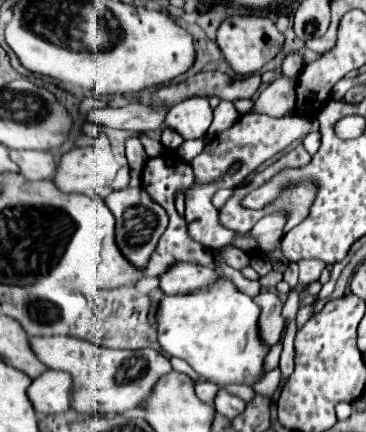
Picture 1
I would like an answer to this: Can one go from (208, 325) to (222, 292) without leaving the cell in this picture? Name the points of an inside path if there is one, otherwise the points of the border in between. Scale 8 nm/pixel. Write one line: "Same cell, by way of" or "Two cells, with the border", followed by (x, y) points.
Same cell, by way of (221, 310)

